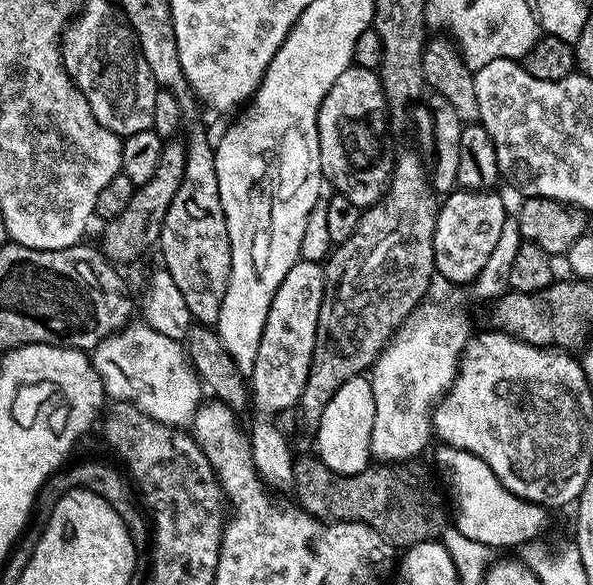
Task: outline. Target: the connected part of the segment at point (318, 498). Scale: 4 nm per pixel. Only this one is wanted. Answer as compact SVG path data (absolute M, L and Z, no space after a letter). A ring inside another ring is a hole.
M311 457L311 459L302 460L299 458L294 465L292 491L298 494L297 502L309 515L314 515L323 521L369 523L372 529L381 533L384 538L394 544L395 548L409 549L415 547L417 543L437 540L444 530L442 518L448 515L448 503L447 500L446 503L442 500L442 495L438 492L437 485L434 484L435 476L433 474L431 474L432 476L426 475L424 468L414 466L418 465L371 465L355 475L338 475L317 458ZM377 511L387 511L386 519L370 517Z

